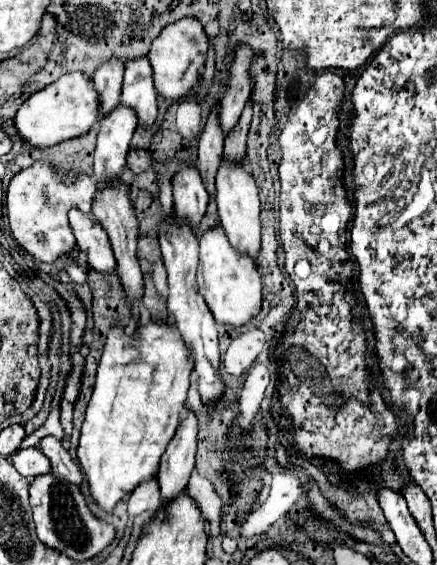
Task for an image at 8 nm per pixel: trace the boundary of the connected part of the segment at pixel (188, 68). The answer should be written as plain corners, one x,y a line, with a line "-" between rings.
181,18
173,24
167,24
161,30
161,34
153,40
153,46
147,54
149,64
153,68
153,80
157,92
171,102
185,98
199,84
201,68
205,68
205,60
207,60
207,50
209,50
207,34
199,20

